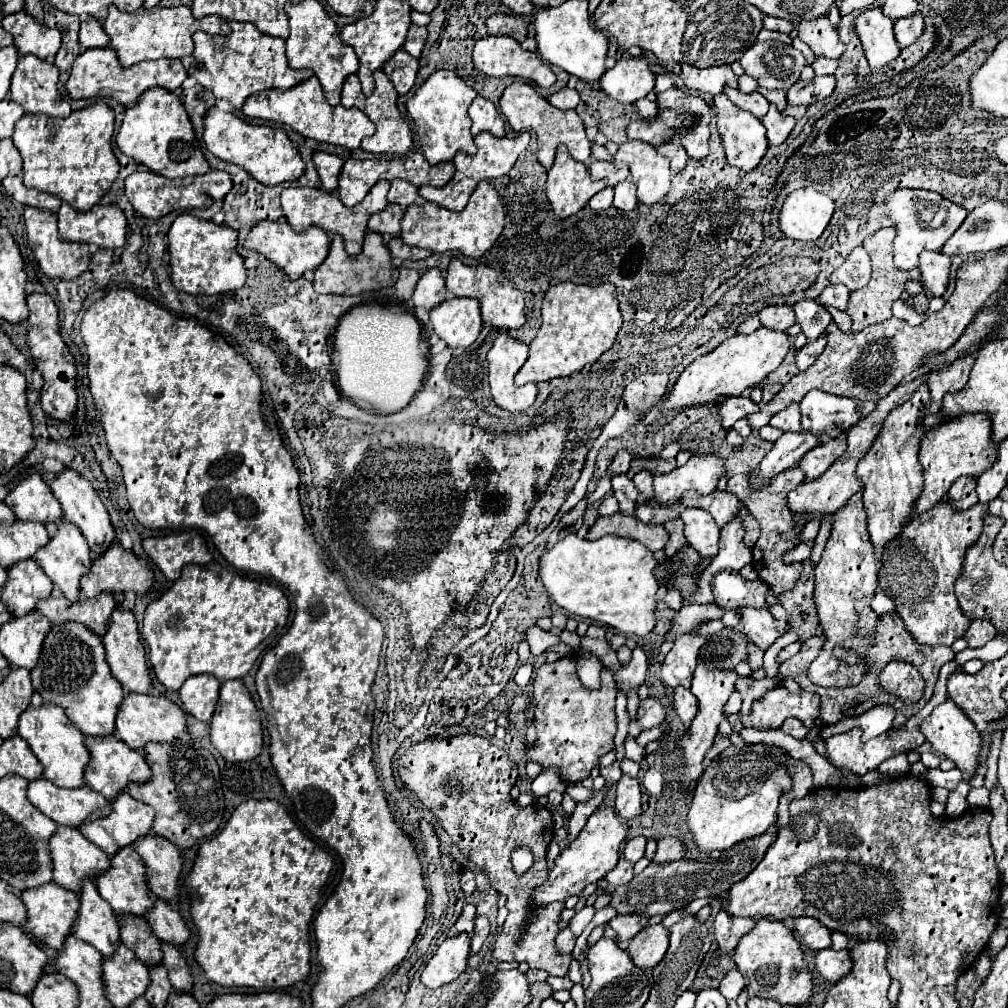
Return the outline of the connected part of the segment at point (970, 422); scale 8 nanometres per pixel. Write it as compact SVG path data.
M962 415L926 429L920 445L920 463L924 467L924 487L922 497L914 503L914 515L928 511L942 497L946 497L950 485L960 475L980 475L996 459L998 445L990 445L990 421L986 415Z

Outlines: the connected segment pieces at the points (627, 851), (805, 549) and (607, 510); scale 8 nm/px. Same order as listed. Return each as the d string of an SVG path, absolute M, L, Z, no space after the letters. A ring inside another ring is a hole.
M632 837L632 839L628 839L628 843L624 845L622 855L624 855L628 861L636 863L638 859L644 857L644 843L646 843L646 837Z
M808 541L808 543L806 542L800 543L797 547L784 554L785 563L789 564L789 563L802 562L805 559L809 558L813 546L814 541Z
M606 495L598 507L598 515L612 515L618 511L618 501L612 495Z

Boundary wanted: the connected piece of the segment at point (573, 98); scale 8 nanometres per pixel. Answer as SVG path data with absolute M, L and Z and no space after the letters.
M562 87L560 91L552 93L552 95L548 97L548 101L550 101L554 107L558 107L558 109L576 109L576 105L578 105L578 101L580 101L580 95L578 95L576 89Z

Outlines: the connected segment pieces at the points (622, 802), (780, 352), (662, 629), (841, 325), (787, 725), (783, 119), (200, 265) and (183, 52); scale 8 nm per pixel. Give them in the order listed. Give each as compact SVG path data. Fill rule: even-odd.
M626 773L616 783L616 811L624 819L634 819L640 815L640 781L638 777L628 777Z
M760 327L750 335L736 333L734 337L720 343L714 351L702 357L696 357L682 371L676 385L670 389L668 399L660 405L662 417L656 423L666 425L668 421L672 421L672 415L684 407L692 407L698 403L710 403L722 395L742 395L742 391L746 391L748 387L760 385L760 381L768 373L778 369L778 365L784 361L790 347L792 347L792 339L788 337L786 331Z
M658 601L654 613L656 613L656 627L654 627L654 633L664 635L664 633L670 629L670 621L674 619L676 611L672 611L664 601Z
M827 307L827 311L832 315L837 327L843 332L851 332L852 320L847 312L841 311L835 307Z
M788 717L788 719L782 723L780 729L782 729L784 733L796 737L796 739L804 739L806 733L808 733L806 725L802 725L802 721L798 721L798 719L794 719L794 717Z
M770 105L766 117L762 117L760 121L762 121L762 125L764 125L766 131L768 131L766 137L768 137L768 143L770 143L770 145L780 145L780 143L790 135L790 131L792 131L792 127L794 127L794 123L796 123L794 117L782 115L774 105Z
M178 215L168 231L168 253L170 253L170 279L176 289L190 295L218 295L244 287L246 267L244 257L236 251L236 231L226 225L214 225L212 221L198 219L194 215Z
M114 5L108 9L108 19L104 21L104 31L110 37L110 47L116 51L122 67L136 65L144 59L182 59L192 53L192 33L214 27L210 19L196 19L190 15L190 7L154 7L150 11L138 13L122 13ZM208 23L208 25L206 25Z

